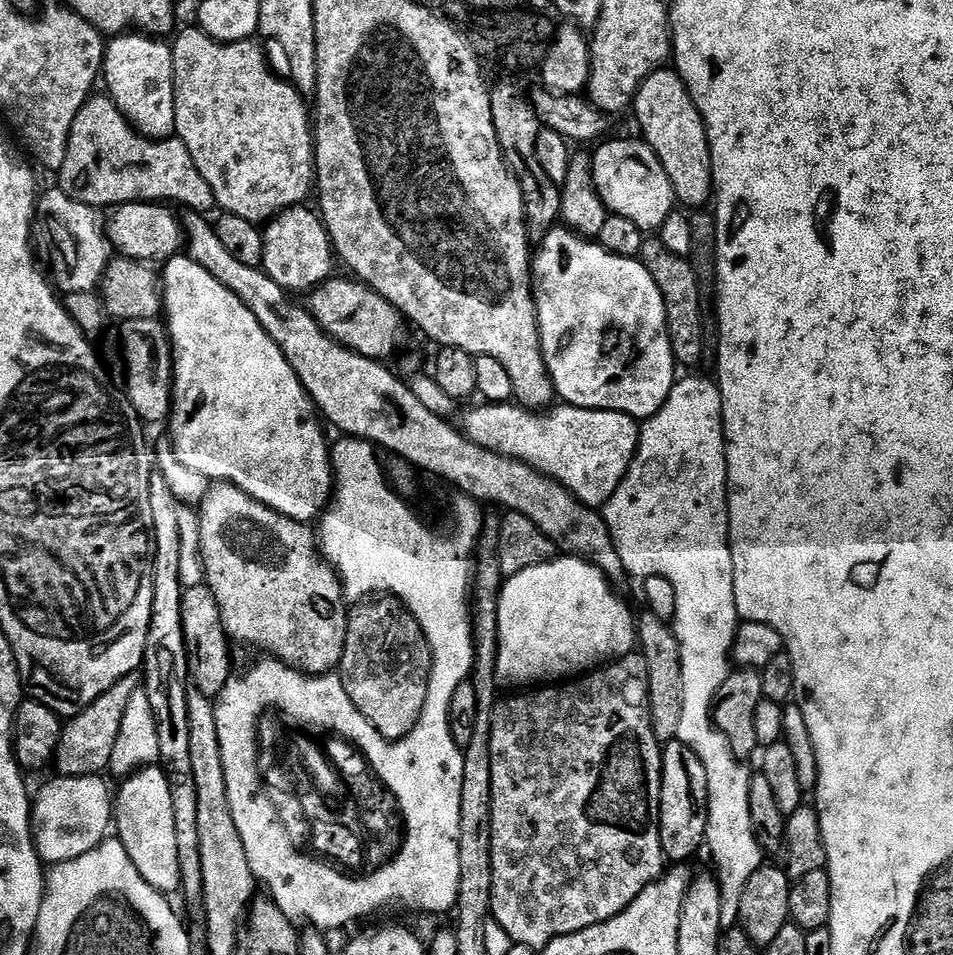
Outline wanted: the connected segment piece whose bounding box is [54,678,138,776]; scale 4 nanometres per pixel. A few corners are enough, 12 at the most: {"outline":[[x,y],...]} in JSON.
{"outline":[[135,679],[119,680],[63,725],[62,776],[111,765]]}

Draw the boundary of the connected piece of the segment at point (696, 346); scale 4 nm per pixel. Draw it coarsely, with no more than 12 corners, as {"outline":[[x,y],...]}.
{"outline":[[658,238],[639,259],[662,294],[677,365],[704,352],[693,261]]}

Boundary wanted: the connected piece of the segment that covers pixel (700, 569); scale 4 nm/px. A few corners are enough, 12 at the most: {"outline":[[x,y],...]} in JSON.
{"outline":[[677,379],[602,509],[620,567],[674,586],[682,702],[741,623],[715,379]]}

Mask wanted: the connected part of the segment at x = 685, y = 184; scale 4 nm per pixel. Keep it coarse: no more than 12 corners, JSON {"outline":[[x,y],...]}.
{"outline":[[680,73],[636,92],[642,139],[677,201],[714,196],[708,130]]}

